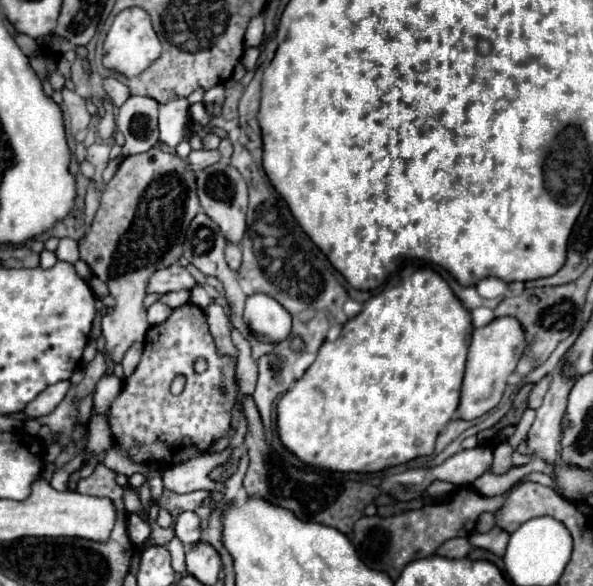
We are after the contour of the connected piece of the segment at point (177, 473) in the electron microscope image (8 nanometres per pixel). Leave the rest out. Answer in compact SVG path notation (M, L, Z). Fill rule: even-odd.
M232 449L216 453L216 455L212 455L210 461L208 461L208 453L202 453L194 459L188 459L188 461L176 463L174 467L168 467L162 475L164 487L174 493L188 493L188 491L201 489L223 493L224 485L212 481L208 475L212 469L216 469L220 463L224 463L228 459L230 451Z

